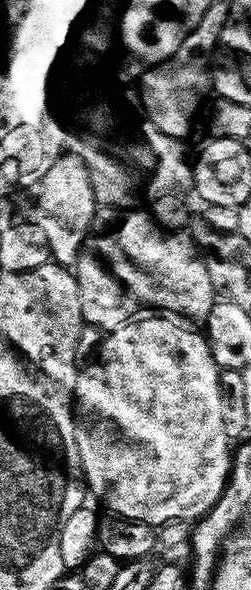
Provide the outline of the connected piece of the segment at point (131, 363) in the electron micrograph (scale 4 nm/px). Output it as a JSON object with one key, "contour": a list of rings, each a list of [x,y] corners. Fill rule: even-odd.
{"contour":[[[149,314],[146,320],[134,319],[132,322],[114,328],[104,337],[95,359],[84,365],[77,374],[75,393],[75,423],[77,426],[77,453],[81,463],[81,475],[88,491],[93,492],[106,504],[112,515],[122,520],[138,520],[144,524],[162,526],[172,520],[196,521],[204,516],[221,497],[225,489],[225,479],[231,467],[231,442],[227,430],[223,430],[223,398],[219,398],[219,378],[221,373],[209,349],[209,342],[196,327],[170,318],[165,314]]]}

